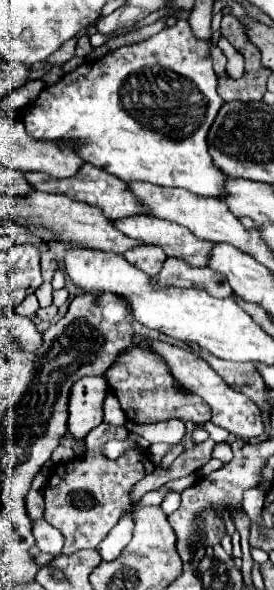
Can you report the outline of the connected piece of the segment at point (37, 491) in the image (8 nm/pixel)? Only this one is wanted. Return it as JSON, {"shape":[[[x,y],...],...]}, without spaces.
{"shape":[[[39,474],[33,480],[29,494],[27,494],[27,512],[31,514],[33,520],[43,518],[43,488],[45,488],[45,482],[47,482],[47,478],[43,474]]]}

